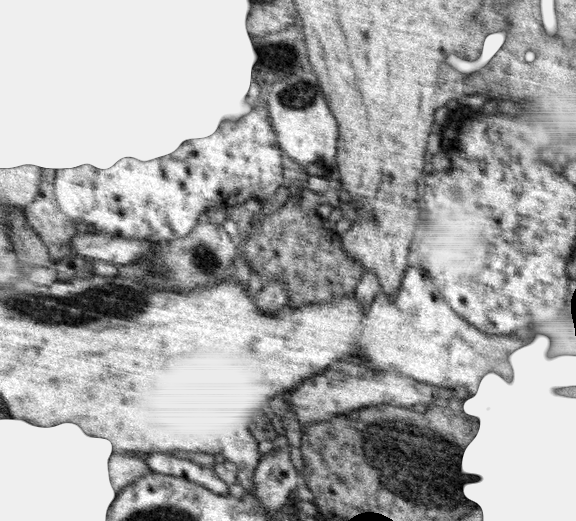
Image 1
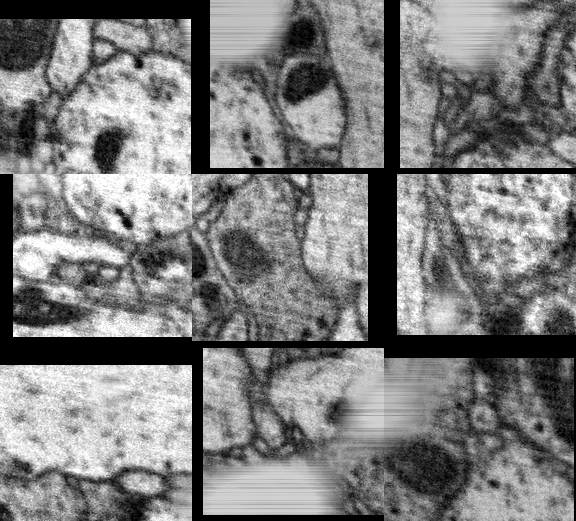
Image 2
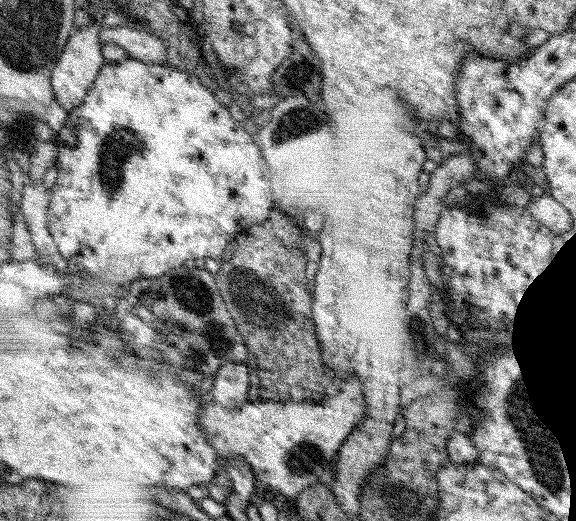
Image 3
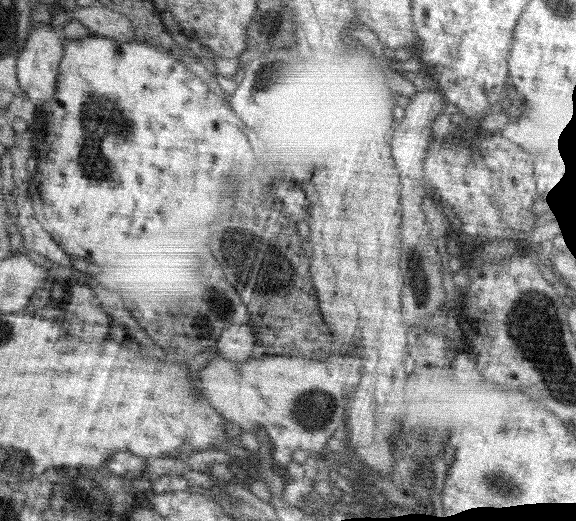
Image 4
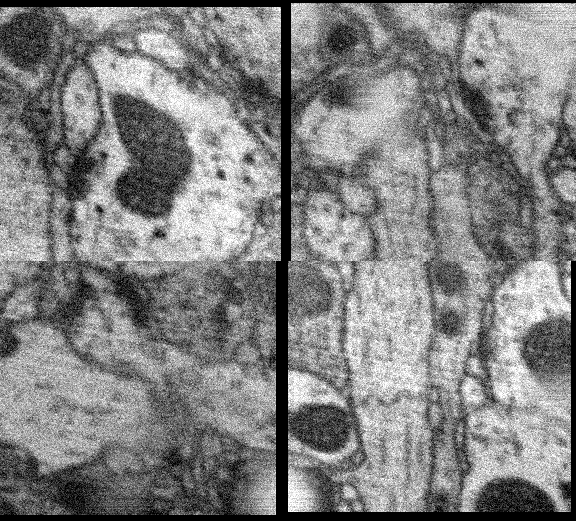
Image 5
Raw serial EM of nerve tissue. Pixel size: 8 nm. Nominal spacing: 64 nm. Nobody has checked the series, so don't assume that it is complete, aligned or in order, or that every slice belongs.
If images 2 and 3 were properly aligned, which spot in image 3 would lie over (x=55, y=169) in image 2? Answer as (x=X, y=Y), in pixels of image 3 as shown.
(x=57, y=173)

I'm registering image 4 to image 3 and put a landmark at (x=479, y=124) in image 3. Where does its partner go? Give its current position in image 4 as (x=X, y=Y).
(x=449, y=53)

